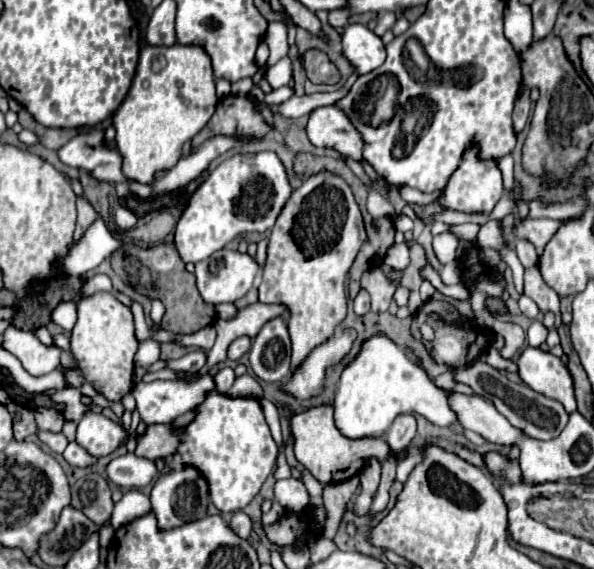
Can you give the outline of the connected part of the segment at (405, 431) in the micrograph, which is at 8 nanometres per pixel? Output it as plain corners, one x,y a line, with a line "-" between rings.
400,414
386,432
386,440
392,452
400,452
408,448
414,436
416,436
416,418
412,414

